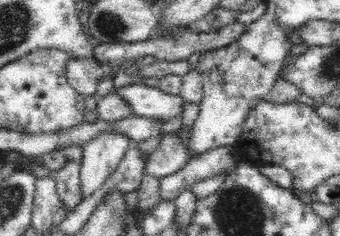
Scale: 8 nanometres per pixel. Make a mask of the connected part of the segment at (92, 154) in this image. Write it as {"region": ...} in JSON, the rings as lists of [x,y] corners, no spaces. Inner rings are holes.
{"region":[[[106,132],[82,148],[79,200],[94,194],[110,178],[132,144],[126,137]]]}

